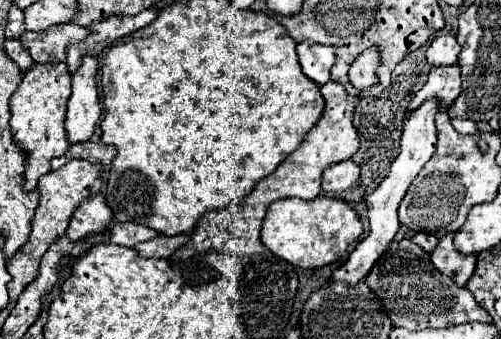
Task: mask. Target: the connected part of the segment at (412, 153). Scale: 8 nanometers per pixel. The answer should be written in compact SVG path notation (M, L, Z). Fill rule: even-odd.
M428 102L422 104L422 108L418 108L416 112L412 112L412 116L408 116L408 120L404 120L404 132L402 132L402 150L396 156L396 160L392 162L390 174L380 182L380 186L366 198L366 206L368 206L368 218L370 218L370 232L368 236L364 236L364 240L356 246L356 250L350 254L348 262L344 266L340 266L330 280L340 280L346 284L358 284L362 278L368 276L368 272L372 270L372 266L376 264L376 260L384 254L384 250L388 248L388 244L394 240L400 222L398 222L398 206L408 190L408 186L412 184L414 176L422 170L422 166L430 160L434 148L436 148L436 126L434 126L434 116L436 112L440 112L440 108L436 108L436 104Z

